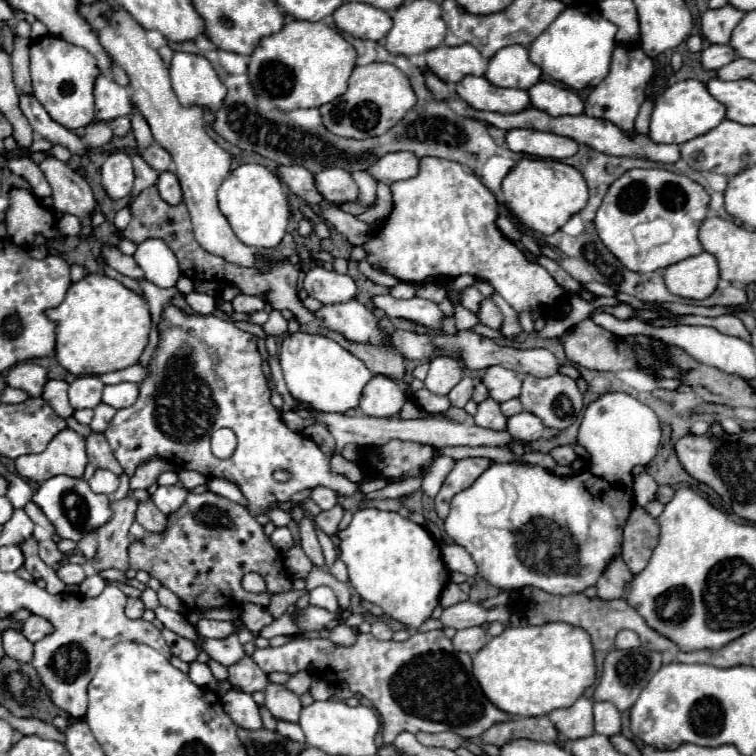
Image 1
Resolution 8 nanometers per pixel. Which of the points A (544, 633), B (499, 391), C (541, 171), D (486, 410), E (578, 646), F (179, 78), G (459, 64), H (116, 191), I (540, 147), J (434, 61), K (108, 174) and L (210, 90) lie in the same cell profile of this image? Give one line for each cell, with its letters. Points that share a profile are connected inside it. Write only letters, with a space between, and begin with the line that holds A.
A E
B
C
D
F L
G J
H K
I

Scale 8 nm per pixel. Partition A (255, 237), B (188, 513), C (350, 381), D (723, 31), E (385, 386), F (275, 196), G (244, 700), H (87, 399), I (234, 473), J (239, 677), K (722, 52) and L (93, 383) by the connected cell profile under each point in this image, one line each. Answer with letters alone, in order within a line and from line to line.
A F
B
C
D
E
G
H L
I
J
K

